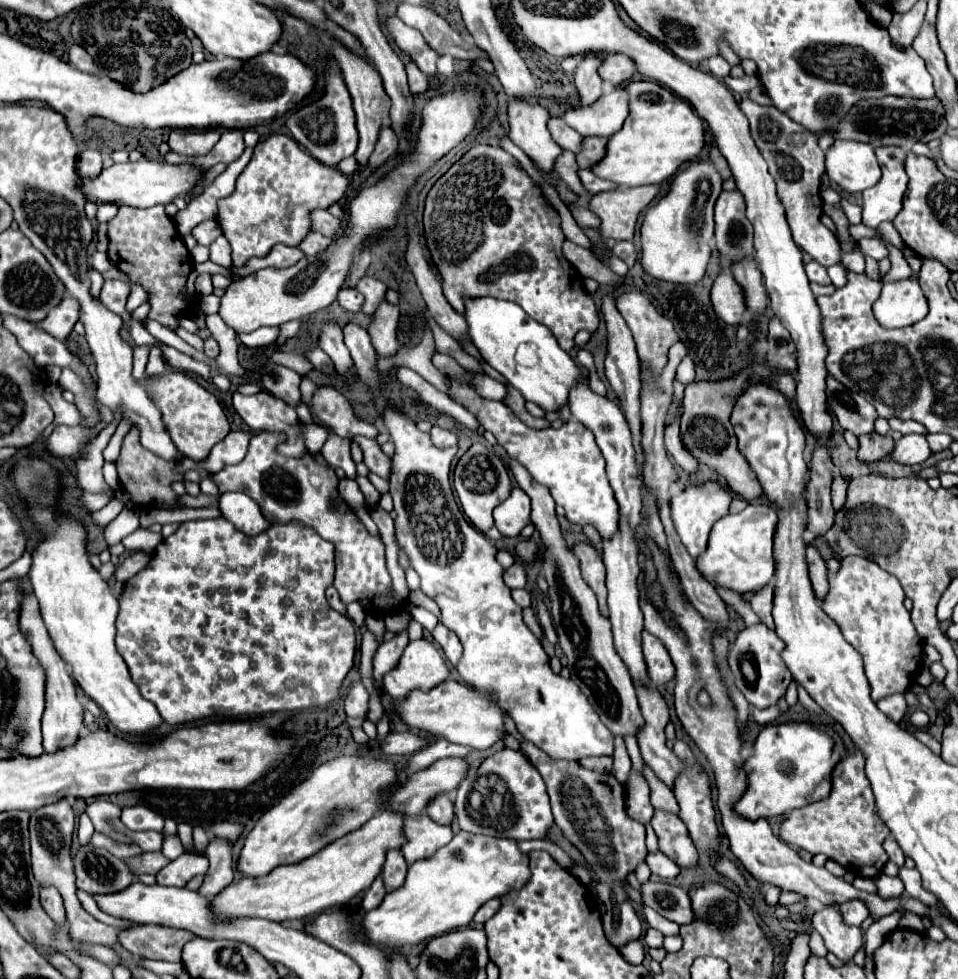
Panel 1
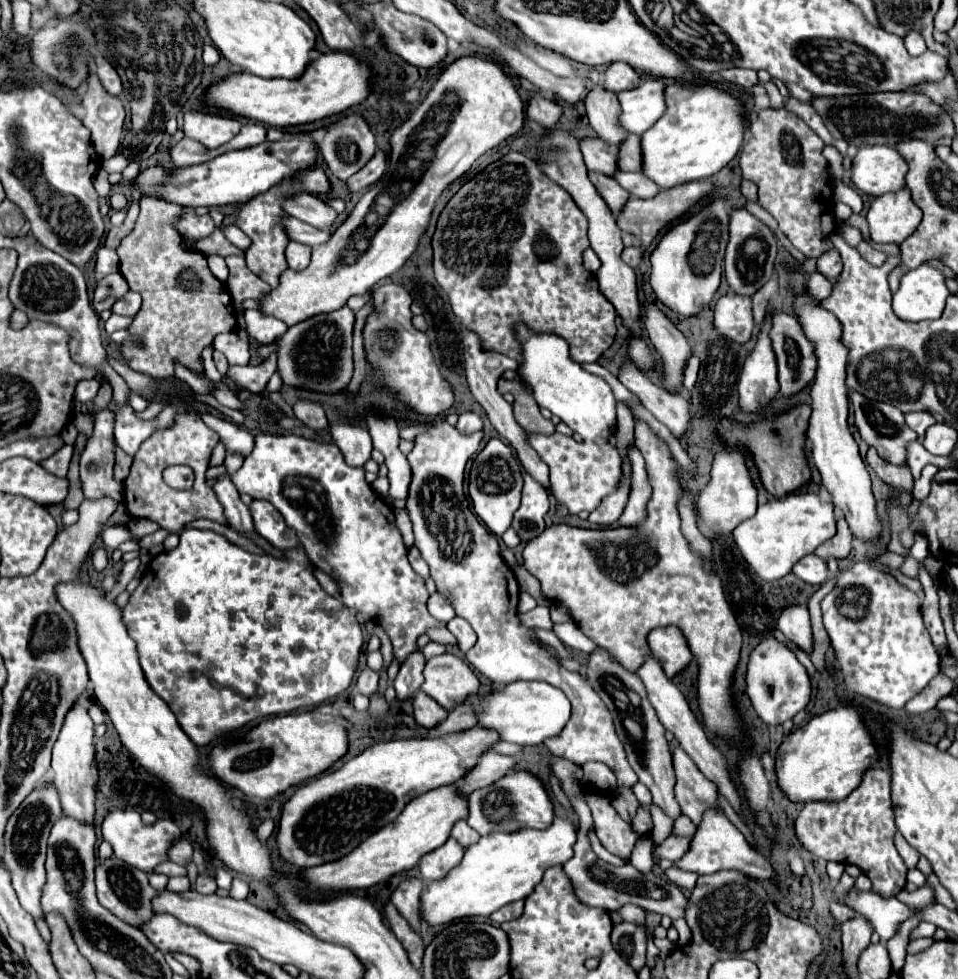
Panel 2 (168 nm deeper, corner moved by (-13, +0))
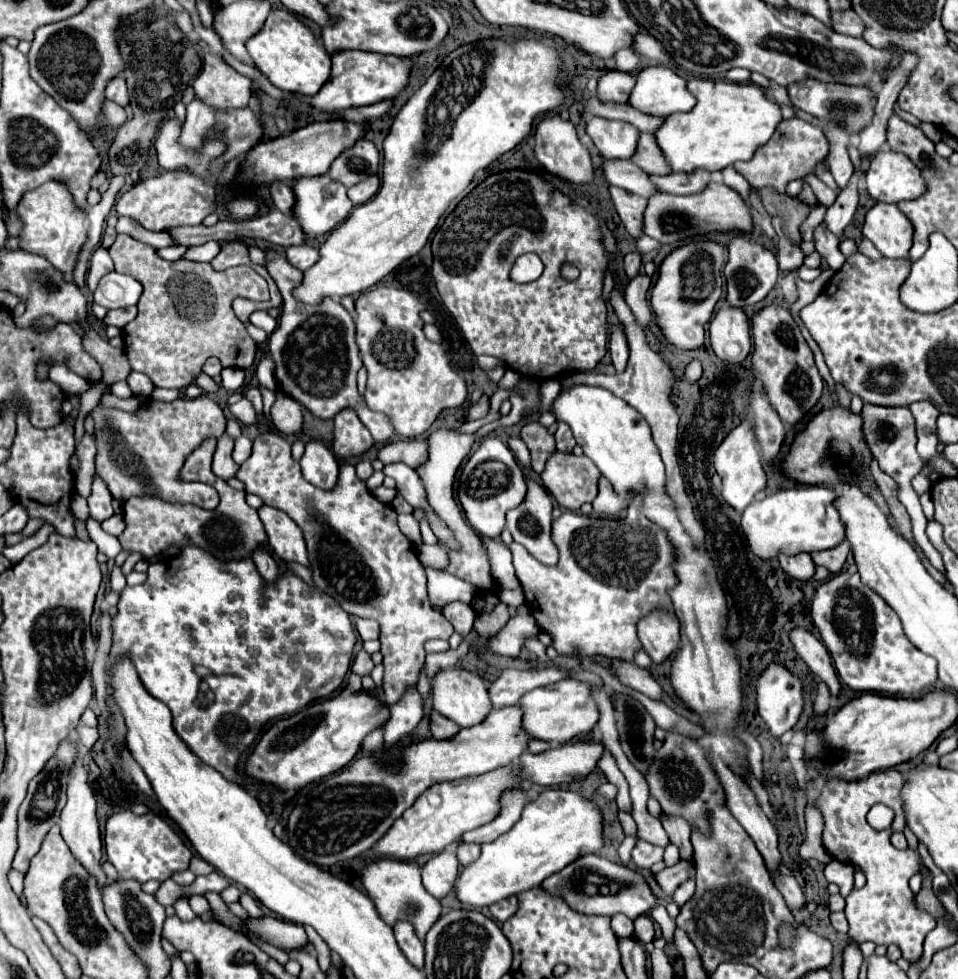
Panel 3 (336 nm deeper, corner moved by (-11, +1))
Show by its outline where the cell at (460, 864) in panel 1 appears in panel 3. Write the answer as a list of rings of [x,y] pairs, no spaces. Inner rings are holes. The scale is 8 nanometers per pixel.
[[[545,790],[531,804],[527,804],[523,808],[519,822],[509,832],[501,834],[497,840],[493,840],[489,844],[483,844],[479,860],[475,860],[473,864],[463,868],[461,876],[455,882],[457,898],[463,904],[469,904],[473,908],[491,906],[507,896],[513,896],[523,890],[531,890],[531,888],[539,886],[547,876],[563,870],[567,864],[571,864],[579,856],[597,854],[603,848],[603,844],[605,844],[603,812],[593,800],[587,800],[581,794],[571,792],[571,790]]]

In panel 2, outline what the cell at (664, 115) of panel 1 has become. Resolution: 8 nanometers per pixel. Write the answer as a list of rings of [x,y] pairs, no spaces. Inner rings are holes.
[[[673,83],[665,87],[667,111],[641,135],[643,173],[661,189],[715,175],[739,151],[743,143],[743,105],[725,91],[709,85]]]

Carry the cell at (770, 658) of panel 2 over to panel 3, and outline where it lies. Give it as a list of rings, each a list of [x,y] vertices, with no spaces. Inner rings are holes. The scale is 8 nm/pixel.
[[[769,664],[767,670],[757,680],[757,706],[759,706],[759,716],[767,722],[771,734],[775,738],[781,738],[787,730],[791,730],[795,726],[795,722],[801,716],[801,710],[803,710],[803,684],[801,684],[801,680],[795,678],[781,664]]]

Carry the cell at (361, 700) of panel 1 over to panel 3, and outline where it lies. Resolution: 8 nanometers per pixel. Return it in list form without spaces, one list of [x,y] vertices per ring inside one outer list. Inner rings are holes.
[[[361,648],[357,654],[355,654],[355,660],[353,660],[353,666],[351,666],[351,670],[355,672],[355,674],[359,674],[359,676],[365,676],[365,674],[369,674],[371,670],[373,670],[373,660],[371,660],[371,656]]]

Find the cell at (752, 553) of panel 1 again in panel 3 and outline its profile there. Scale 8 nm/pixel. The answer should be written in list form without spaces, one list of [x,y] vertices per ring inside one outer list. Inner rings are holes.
[[[795,486],[789,490],[781,490],[761,502],[753,502],[745,512],[743,512],[743,532],[749,540],[749,546],[753,550],[755,556],[769,560],[779,556],[781,552],[785,554],[799,554],[799,552],[815,552],[815,550],[829,550],[837,544],[841,544],[845,540],[845,524],[839,518],[839,512],[835,508],[835,500],[837,500],[837,492],[833,488],[825,488],[825,486]]]

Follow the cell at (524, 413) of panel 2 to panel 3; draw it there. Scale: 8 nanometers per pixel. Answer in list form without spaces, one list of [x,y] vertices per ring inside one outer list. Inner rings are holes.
[[[537,420],[527,422],[521,430],[521,438],[531,452],[531,470],[541,474],[545,462],[555,454],[555,438]]]

